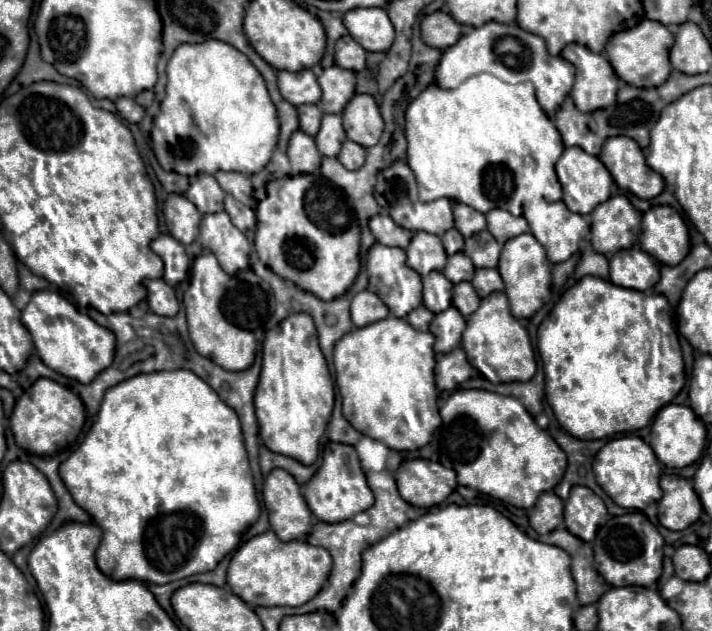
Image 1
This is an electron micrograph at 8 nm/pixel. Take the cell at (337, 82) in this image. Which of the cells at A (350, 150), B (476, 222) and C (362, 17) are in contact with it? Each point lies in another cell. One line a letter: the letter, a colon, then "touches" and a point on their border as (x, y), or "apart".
A: apart
B: apart
C: apart

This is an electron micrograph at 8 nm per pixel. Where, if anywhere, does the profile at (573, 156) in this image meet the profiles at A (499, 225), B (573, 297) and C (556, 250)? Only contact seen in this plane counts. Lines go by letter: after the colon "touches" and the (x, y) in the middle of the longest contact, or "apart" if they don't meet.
A: apart
B: apart
C: touches (571, 210)

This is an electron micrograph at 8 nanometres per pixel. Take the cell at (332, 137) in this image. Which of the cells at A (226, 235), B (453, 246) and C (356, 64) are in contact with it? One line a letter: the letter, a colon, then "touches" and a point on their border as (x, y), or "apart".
A: apart
B: apart
C: apart

